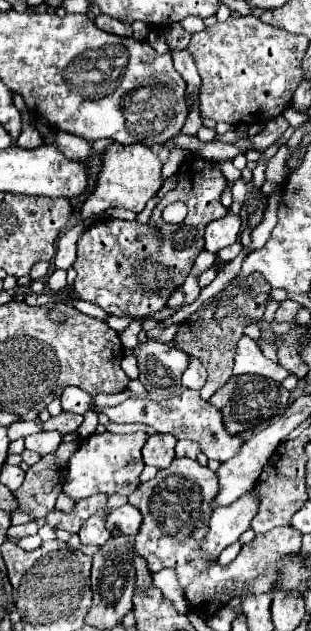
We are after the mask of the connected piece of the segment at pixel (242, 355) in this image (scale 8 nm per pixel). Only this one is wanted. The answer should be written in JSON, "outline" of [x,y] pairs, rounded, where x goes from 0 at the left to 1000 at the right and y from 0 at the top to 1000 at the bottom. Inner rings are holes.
{"outline":[[[781,532],[756,552],[749,596],[781,596],[781,593],[826,593],[826,596],[852,596],[852,599],[871,599],[891,605],[910,605],[929,596],[929,590],[916,583],[859,571],[839,561],[826,542],[807,539],[801,532]]]}

